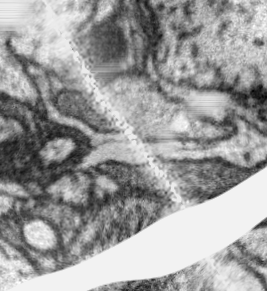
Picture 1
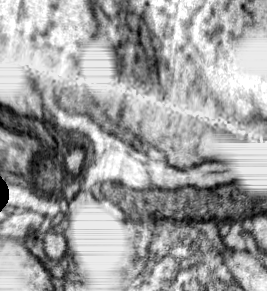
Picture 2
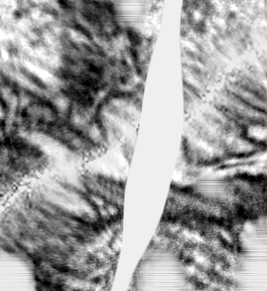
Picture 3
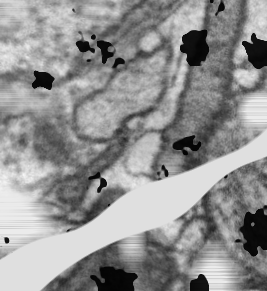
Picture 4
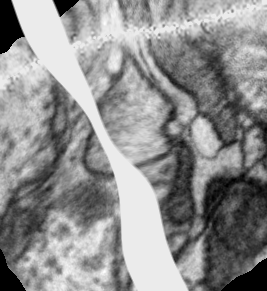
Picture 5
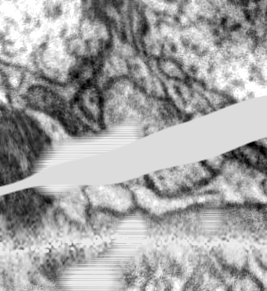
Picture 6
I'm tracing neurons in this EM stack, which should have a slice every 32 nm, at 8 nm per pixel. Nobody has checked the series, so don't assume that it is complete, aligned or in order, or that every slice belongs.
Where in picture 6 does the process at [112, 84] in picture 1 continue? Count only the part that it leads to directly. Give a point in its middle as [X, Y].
[125, 112]

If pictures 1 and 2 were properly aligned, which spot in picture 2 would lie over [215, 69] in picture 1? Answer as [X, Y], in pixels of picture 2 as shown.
[214, 98]

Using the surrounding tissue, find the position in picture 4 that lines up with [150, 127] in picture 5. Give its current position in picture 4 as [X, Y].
[126, 110]

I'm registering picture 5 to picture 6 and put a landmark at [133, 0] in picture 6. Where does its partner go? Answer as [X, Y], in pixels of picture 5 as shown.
[9, 201]

